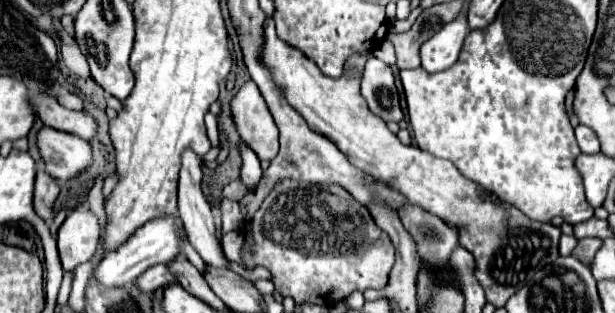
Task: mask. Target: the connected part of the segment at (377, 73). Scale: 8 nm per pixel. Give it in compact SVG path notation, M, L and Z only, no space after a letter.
M374 56L364 66L362 96L368 102L368 108L384 122L400 122L404 118L398 102L398 90L394 86L392 68Z

